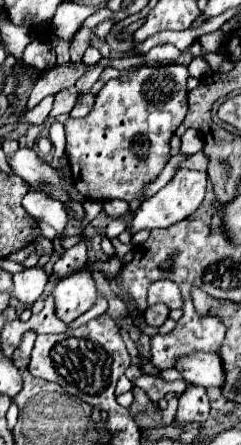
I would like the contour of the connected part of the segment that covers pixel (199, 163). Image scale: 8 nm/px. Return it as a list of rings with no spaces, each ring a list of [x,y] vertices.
[[[203,151],[195,153],[195,155],[191,155],[189,159],[182,162],[179,168],[197,169],[197,171],[205,171],[207,173],[207,169],[209,169],[209,157]]]

